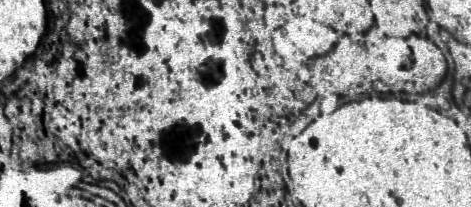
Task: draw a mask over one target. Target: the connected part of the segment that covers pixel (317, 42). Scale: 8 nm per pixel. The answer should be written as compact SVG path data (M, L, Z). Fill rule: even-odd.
M293 16L275 34L275 48L283 58L315 58L325 56L337 40L339 34L333 28L305 20L301 16Z

